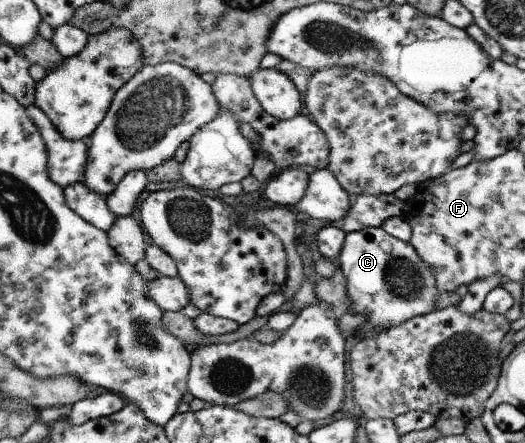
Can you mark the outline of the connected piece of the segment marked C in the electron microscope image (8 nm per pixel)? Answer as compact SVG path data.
M364 228L355 232L350 232L346 234L345 242L343 248L340 250L338 257L336 259L336 264L343 271L344 277L346 278L347 285L346 291L351 301L349 305L348 313L359 313L364 314L366 317L365 322L359 327L359 335L353 333L354 336L358 336L362 339L369 338L370 336L377 336L381 332L385 332L387 329L395 328L400 324L406 323L410 318L416 316L423 316L433 312L434 310L438 310L436 308L436 299L439 297L440 291L437 286L437 279L433 276L433 269L417 254L417 251L414 249L414 246L410 242L405 242L392 235L388 235L385 229L380 228Z

